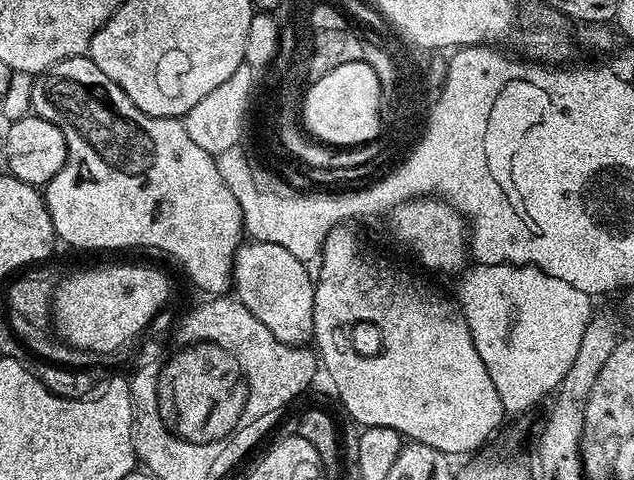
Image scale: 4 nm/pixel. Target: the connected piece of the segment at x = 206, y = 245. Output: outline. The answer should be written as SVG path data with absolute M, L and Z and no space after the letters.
M87 56L79 58L68 58L59 64L55 64L48 72L38 74L32 79L31 100L29 105L32 113L43 120L51 120L63 132L63 140L67 144L67 160L55 177L43 188L45 203L49 209L49 215L53 221L53 230L57 233L58 239L69 246L74 246L77 250L129 250L132 246L150 246L153 250L162 250L165 254L170 254L183 269L189 273L189 278L201 290L206 290L209 296L225 296L230 293L233 284L233 255L243 245L246 237L245 221L243 212L239 208L239 200L235 200L235 192L227 188L223 176L217 167L217 159L209 154L191 136L187 136L187 128L184 121L176 118L156 118L147 116L115 84L115 80L109 79L104 72L99 72L99 68Z

